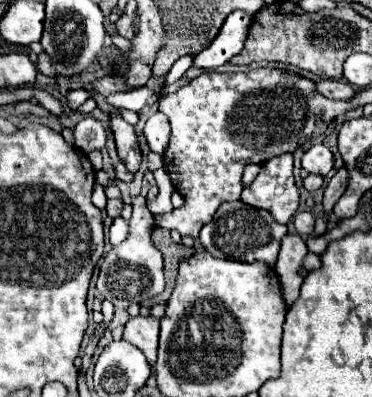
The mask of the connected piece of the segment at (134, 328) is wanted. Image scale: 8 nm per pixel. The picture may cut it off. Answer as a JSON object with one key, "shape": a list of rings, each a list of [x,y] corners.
{"shape":[[[133,317],[127,321],[125,331],[123,331],[123,339],[129,341],[131,345],[139,347],[149,365],[155,363],[157,359],[157,339],[159,339],[159,321],[153,317]]]}

